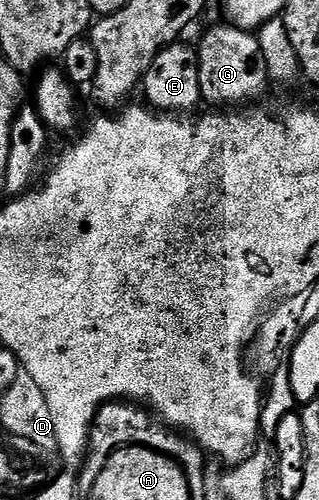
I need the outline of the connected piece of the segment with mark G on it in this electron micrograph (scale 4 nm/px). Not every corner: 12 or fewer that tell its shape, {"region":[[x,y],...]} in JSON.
{"region":[[215,25],[197,44],[201,98],[255,103],[269,87],[254,32]]}

